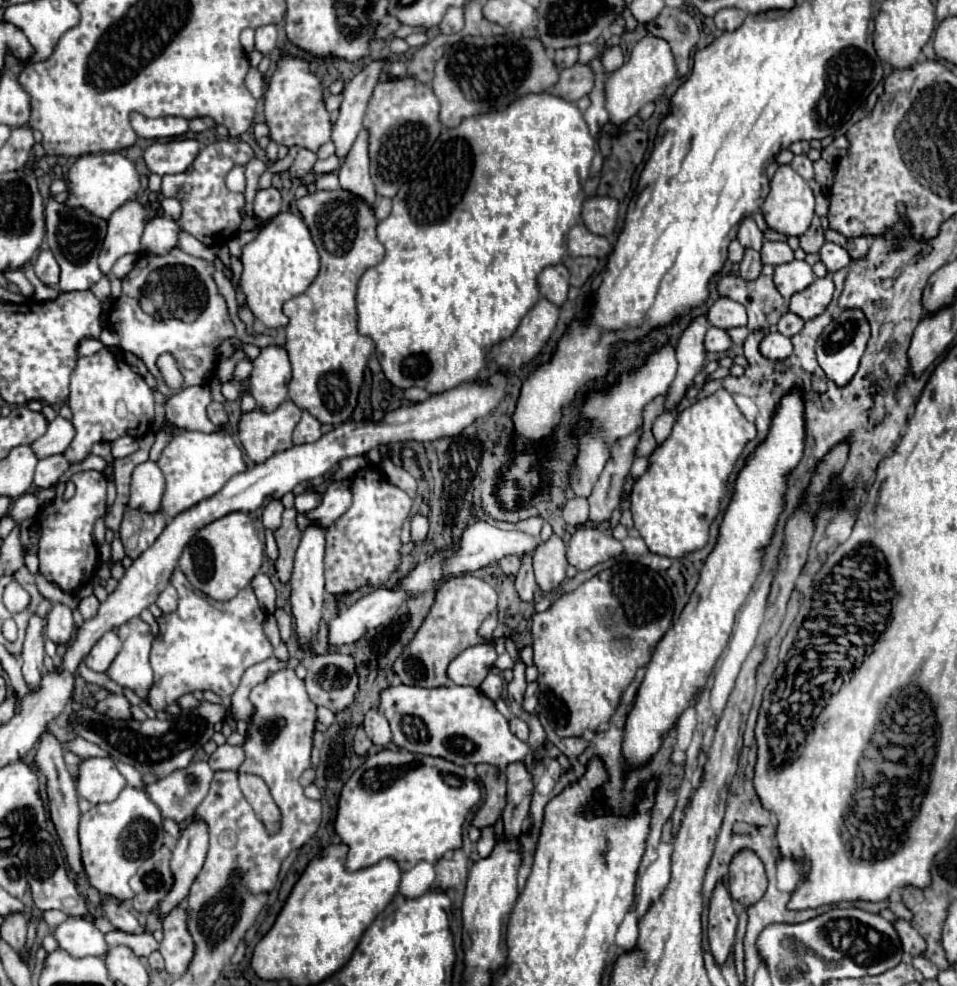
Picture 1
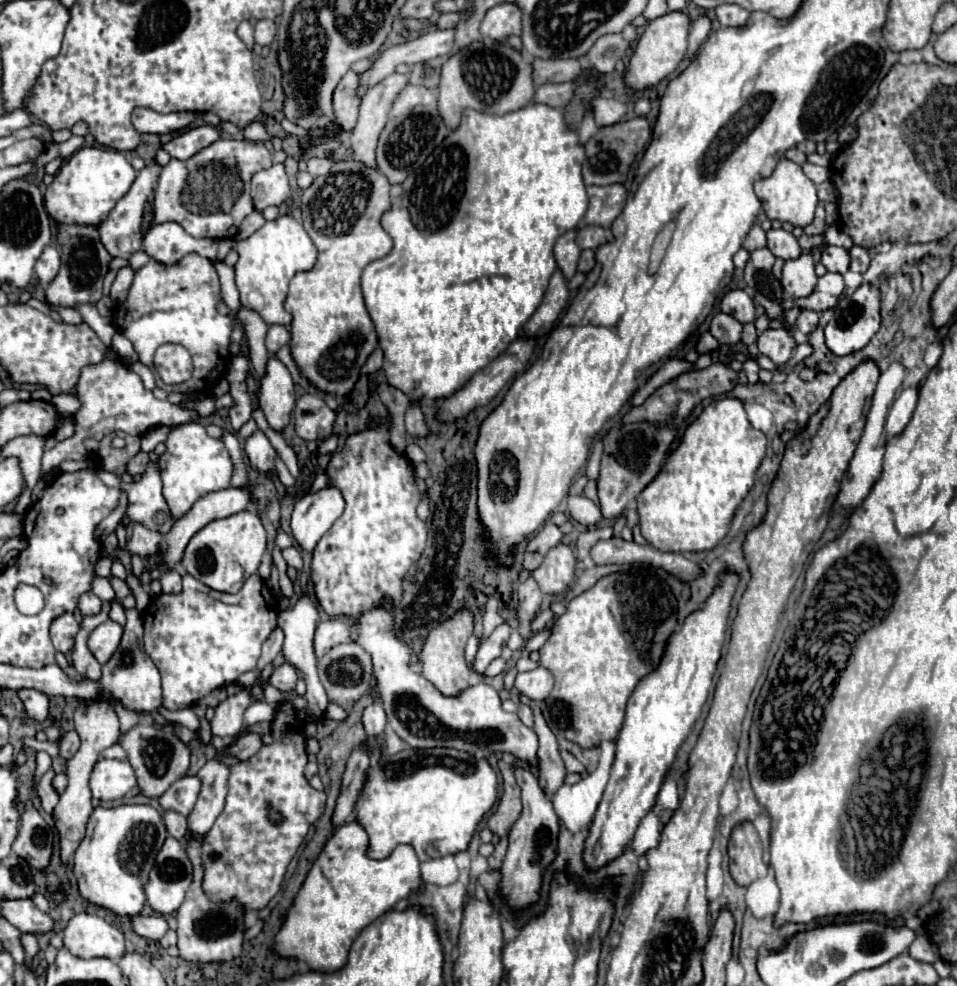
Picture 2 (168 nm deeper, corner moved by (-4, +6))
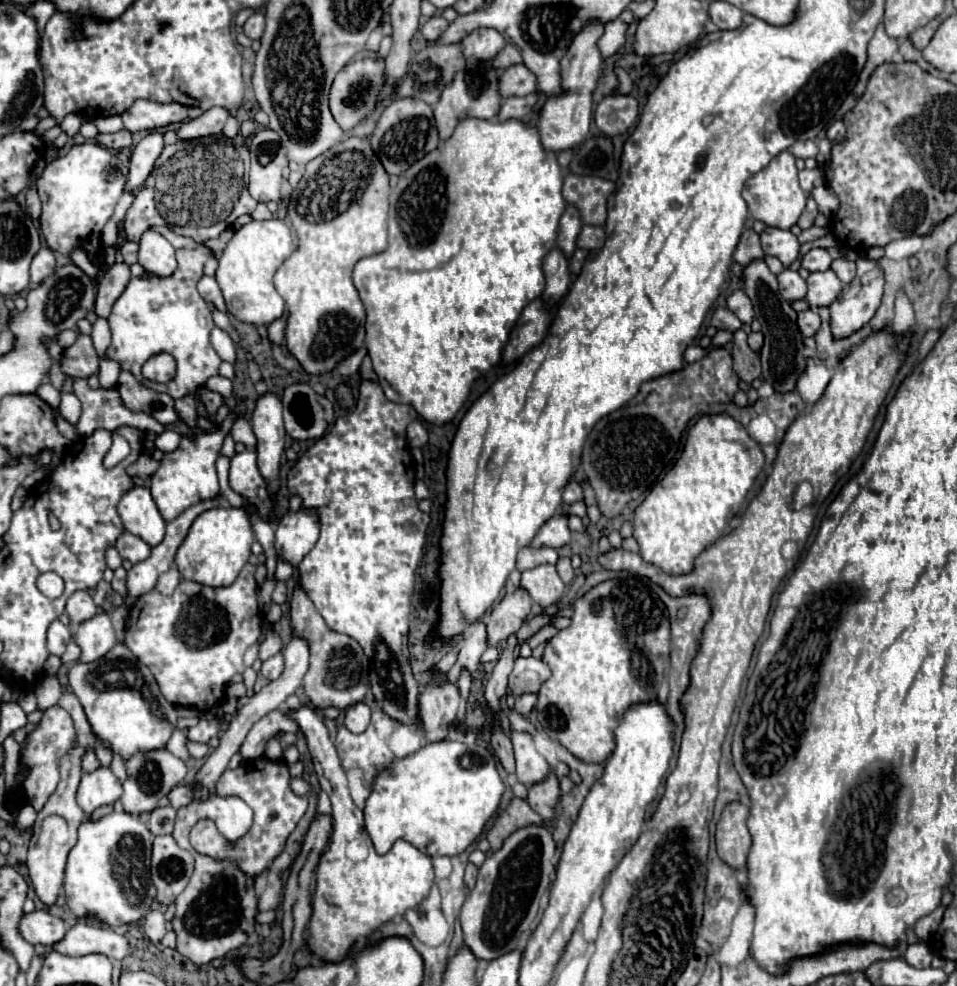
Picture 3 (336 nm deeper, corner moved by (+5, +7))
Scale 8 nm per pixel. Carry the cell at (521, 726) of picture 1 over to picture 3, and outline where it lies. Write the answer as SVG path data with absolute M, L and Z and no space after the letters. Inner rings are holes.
M537 693L519 695L519 697L515 699L515 711L517 711L519 715L527 715L527 713L533 709L535 703L537 703Z

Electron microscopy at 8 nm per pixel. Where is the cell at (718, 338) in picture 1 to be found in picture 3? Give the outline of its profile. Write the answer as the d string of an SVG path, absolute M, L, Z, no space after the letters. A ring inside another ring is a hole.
M717 307L713 317L711 317L711 325L717 329L727 329L727 331L737 331L743 323L737 319L737 315L733 311L729 311L727 307Z

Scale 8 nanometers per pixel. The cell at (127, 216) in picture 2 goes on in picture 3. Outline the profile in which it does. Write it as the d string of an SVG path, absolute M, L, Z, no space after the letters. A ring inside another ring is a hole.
M149 133L143 137L129 161L129 179L127 179L127 191L135 191L143 187L147 175L153 171L155 161L159 159L163 149L163 133Z

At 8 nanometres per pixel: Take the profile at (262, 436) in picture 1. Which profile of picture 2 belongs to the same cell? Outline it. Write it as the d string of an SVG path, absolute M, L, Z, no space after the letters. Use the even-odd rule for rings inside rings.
M256 428L256 432L246 440L244 452L250 458L250 464L254 470L258 470L262 474L272 472L274 460L276 460L276 450L270 444L268 436L260 428Z

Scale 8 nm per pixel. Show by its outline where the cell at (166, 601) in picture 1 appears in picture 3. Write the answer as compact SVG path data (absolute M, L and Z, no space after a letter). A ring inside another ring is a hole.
M171 567L167 573L163 573L157 581L157 591L163 595L171 595L175 591L175 587L181 581L181 573L177 571L177 567Z

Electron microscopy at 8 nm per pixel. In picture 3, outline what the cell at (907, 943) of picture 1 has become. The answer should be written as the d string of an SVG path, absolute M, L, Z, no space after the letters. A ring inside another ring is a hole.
M915 943L915 945L909 945L907 953L905 953L905 961L917 969L921 967L929 967L931 965L931 959L933 959L933 953L931 949L925 945L925 943Z

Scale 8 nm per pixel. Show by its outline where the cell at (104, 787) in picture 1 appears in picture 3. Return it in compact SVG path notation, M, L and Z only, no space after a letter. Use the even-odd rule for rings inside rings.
M99 767L81 777L77 803L87 815L91 815L97 807L117 803L121 793L123 793L121 781L113 775L113 771L107 767Z

